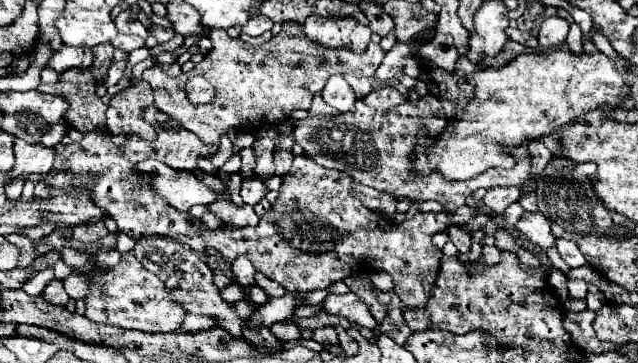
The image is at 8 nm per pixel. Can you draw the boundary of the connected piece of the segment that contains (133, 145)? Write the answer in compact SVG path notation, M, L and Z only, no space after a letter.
M146 108L144 110L144 120L146 122L150 122L154 128L156 128L156 132L158 132L158 138L154 140L154 142L142 142L140 138L136 138L136 136L132 136L124 146L122 146L122 152L124 152L124 156L130 160L130 162L140 162L140 160L144 160L144 158L156 158L156 160L160 160L160 162L164 162L164 164L168 164L168 166L172 166L172 168L176 168L176 170L190 170L190 172L194 172L194 174L202 174L202 170L198 168L198 164L196 164L196 158L204 158L204 156L210 156L210 154L214 154L216 150L218 150L218 146L206 146L206 144L202 144L200 140L198 140L198 136L196 134L192 134L192 132L188 132L188 130L164 130L162 128L162 124L166 122L166 116L164 114L160 114L156 108Z

